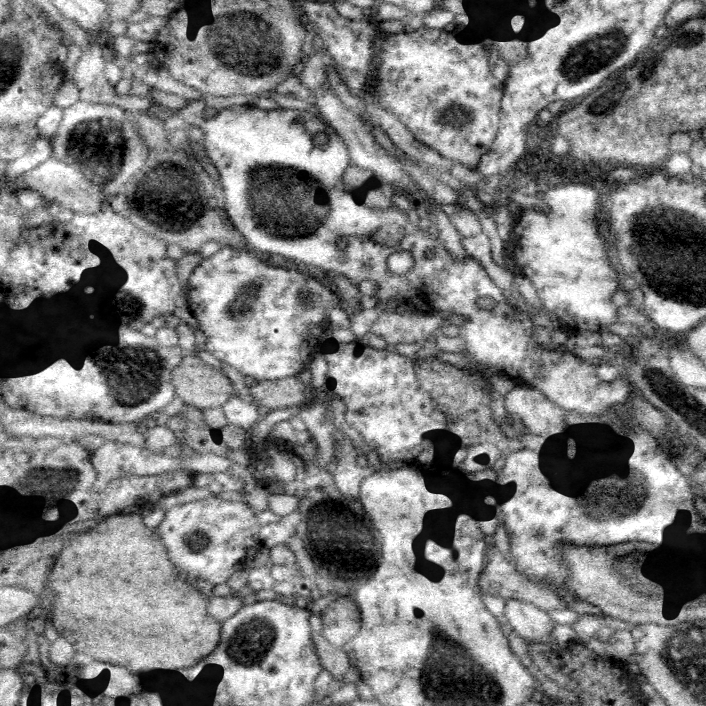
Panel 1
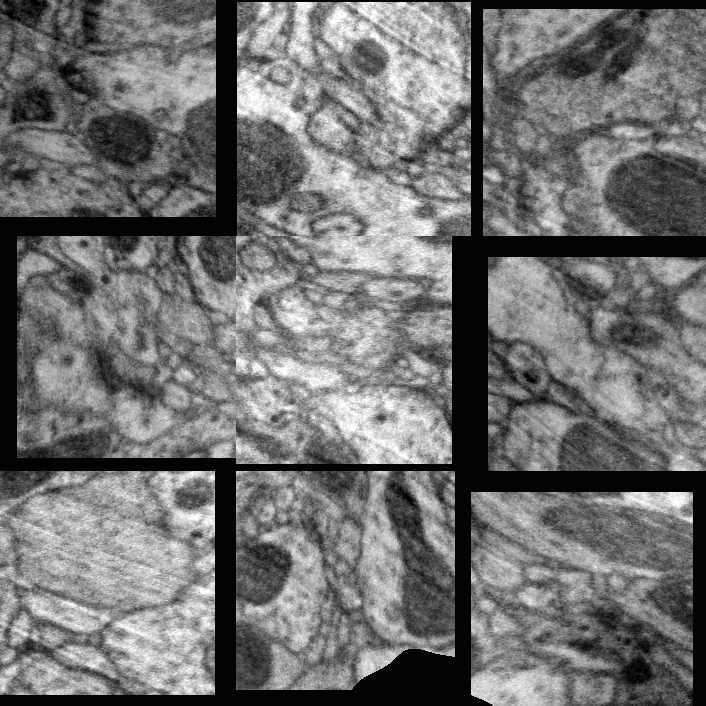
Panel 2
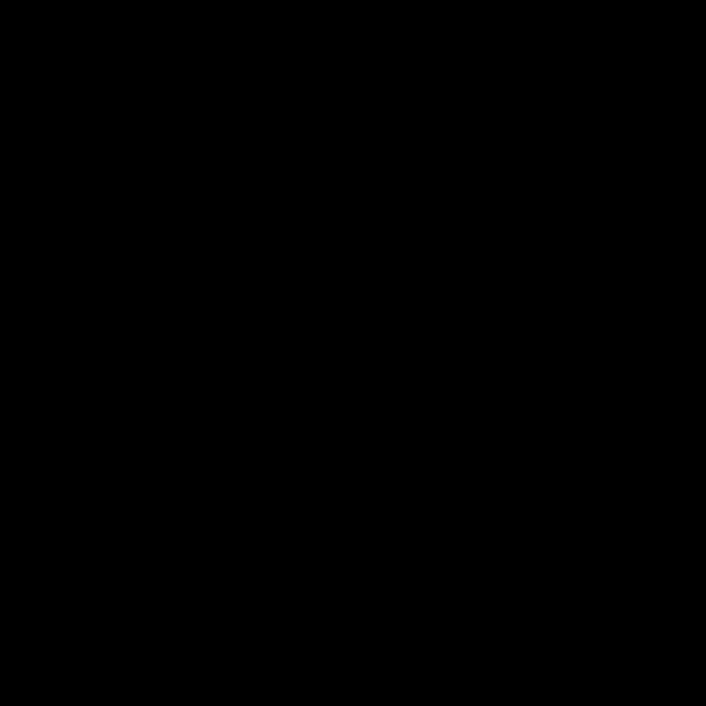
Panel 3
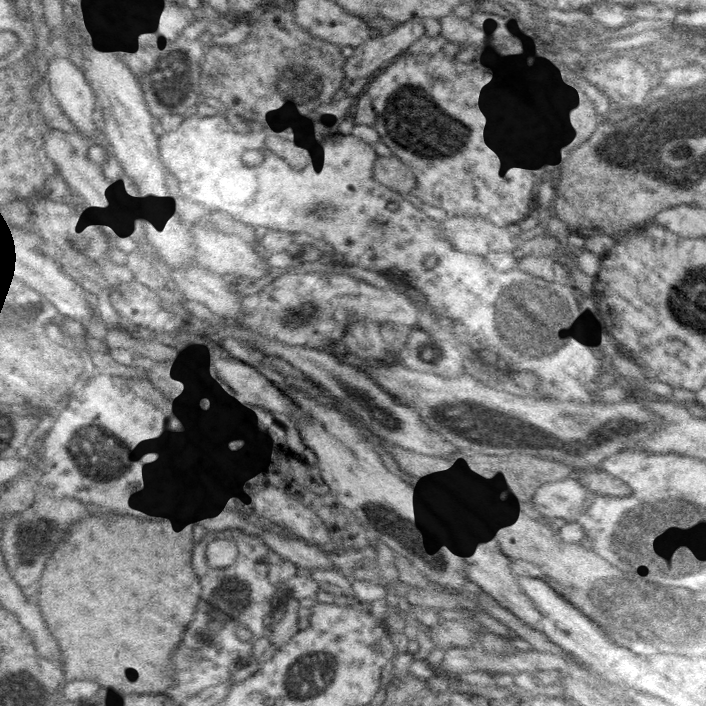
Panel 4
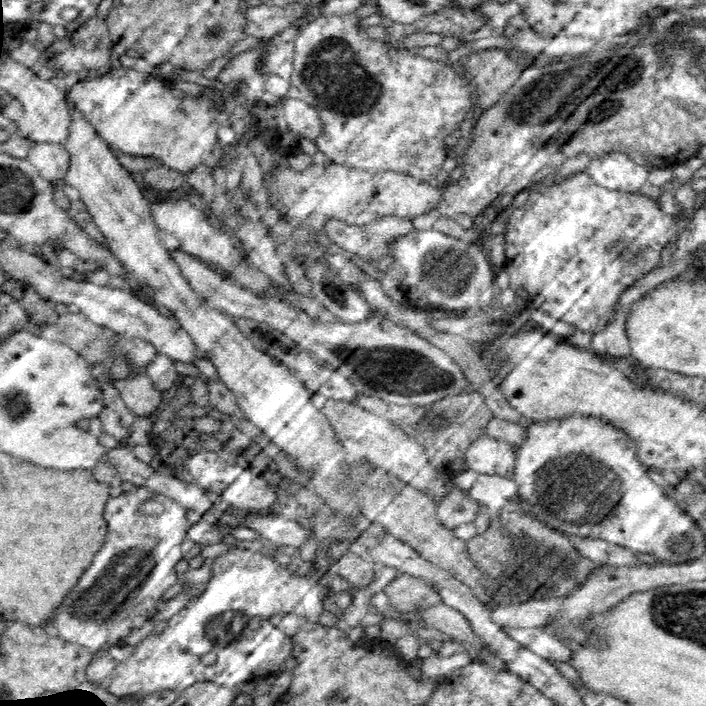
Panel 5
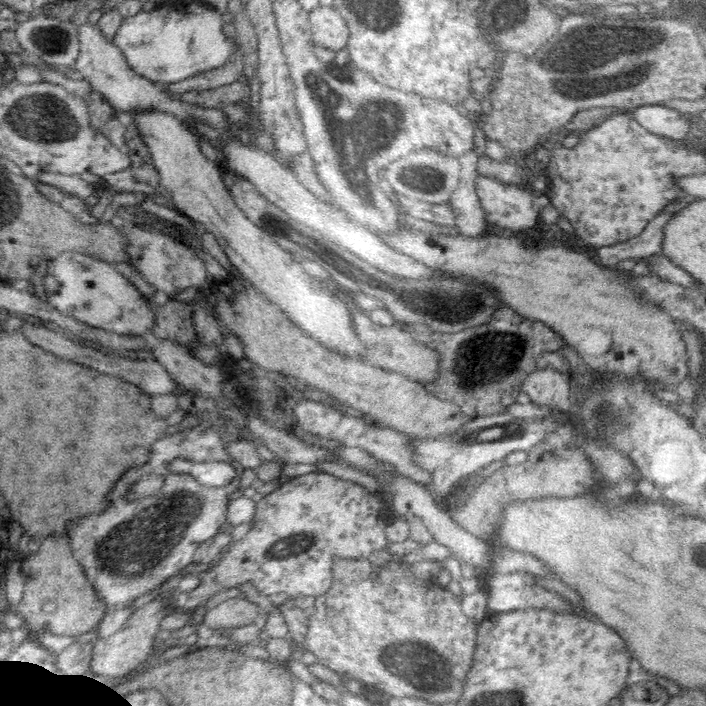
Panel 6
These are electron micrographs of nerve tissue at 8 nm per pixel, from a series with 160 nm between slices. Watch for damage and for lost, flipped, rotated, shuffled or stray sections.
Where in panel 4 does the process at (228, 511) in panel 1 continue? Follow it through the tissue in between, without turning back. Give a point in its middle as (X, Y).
(262, 580)

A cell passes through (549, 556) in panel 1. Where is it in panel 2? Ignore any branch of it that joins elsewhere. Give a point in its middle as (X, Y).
(252, 147)

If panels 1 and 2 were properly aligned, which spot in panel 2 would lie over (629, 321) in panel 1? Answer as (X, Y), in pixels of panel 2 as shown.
(636, 282)

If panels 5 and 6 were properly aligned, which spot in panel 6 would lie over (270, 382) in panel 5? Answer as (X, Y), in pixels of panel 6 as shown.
(326, 314)

